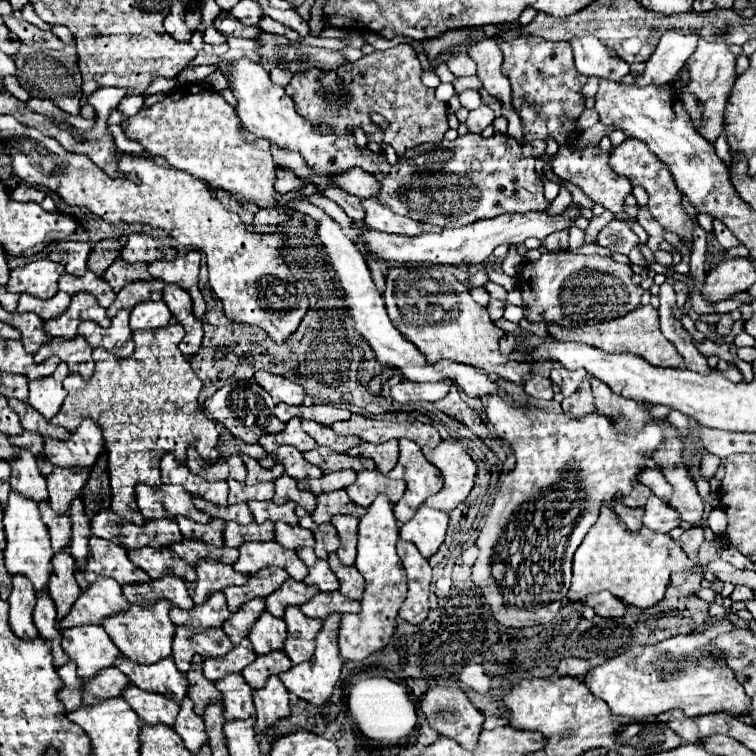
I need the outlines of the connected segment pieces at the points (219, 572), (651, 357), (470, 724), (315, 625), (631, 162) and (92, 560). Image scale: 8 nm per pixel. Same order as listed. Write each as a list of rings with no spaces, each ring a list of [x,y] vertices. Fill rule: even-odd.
[[[207,558],[199,560],[199,564],[195,564],[195,572],[197,572],[197,580],[193,580],[193,582],[187,580],[187,590],[195,604],[205,602],[205,598],[211,592],[223,590],[229,584],[241,586],[249,578],[249,576],[243,576],[241,572],[235,572],[229,564],[219,564],[215,560],[207,560]]]
[[[651,304],[647,306],[639,306],[633,312],[609,320],[609,322],[601,322],[601,324],[591,324],[591,326],[579,326],[579,328],[563,328],[557,324],[549,324],[549,334],[555,340],[573,340],[573,342],[583,342],[595,348],[601,348],[605,352],[633,352],[643,356],[647,362],[651,364],[661,364],[667,368],[679,368],[683,364],[681,354],[677,352],[677,348],[663,336],[661,328],[659,328],[659,310],[653,308]]]
[[[431,686],[423,700],[421,700],[421,712],[425,714],[429,726],[433,730],[437,730],[439,734],[453,738],[455,742],[463,744],[463,748],[473,750],[481,732],[481,724],[483,724],[483,714],[471,704],[471,700],[467,698],[467,694],[457,688],[457,686]]]
[[[287,606],[283,620],[287,622],[287,640],[283,652],[293,660],[293,664],[301,664],[311,658],[315,650],[315,636],[323,628],[321,620],[311,620],[303,616],[297,606]]]
[[[627,138],[623,144],[615,146],[611,150],[611,156],[609,156],[609,164],[611,168],[619,174],[619,176],[627,176],[631,180],[633,186],[641,186],[647,190],[649,194],[649,212],[653,214],[653,218],[667,230],[667,232],[673,232],[677,234],[681,240],[685,242],[691,242],[693,240],[693,226],[695,226],[695,220],[685,212],[683,204],[681,204],[681,194],[679,190],[675,188],[675,182],[673,182],[673,176],[667,168],[667,164],[663,164],[661,160],[657,160],[655,154],[651,154],[643,142],[639,140],[633,140],[633,138]]]
[[[97,536],[89,538],[89,558],[83,576],[87,582],[93,582],[97,576],[111,576],[119,584],[151,580],[127,558],[127,550],[123,546],[111,544],[111,540],[103,540]]]

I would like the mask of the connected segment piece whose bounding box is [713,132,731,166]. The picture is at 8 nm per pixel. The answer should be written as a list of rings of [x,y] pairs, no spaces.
[[[721,132],[721,136],[715,140],[715,152],[717,152],[717,156],[729,166],[731,164],[731,150],[729,150],[729,144],[727,144],[727,134],[725,132]]]

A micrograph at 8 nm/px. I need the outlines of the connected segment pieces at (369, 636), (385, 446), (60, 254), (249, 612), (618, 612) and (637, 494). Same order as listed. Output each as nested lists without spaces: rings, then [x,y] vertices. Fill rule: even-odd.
[[[379,494],[373,504],[367,508],[365,516],[359,520],[359,544],[357,544],[357,562],[355,562],[355,568],[363,574],[365,578],[365,592],[363,592],[363,598],[361,598],[361,612],[359,614],[343,614],[341,616],[341,626],[339,626],[339,650],[341,650],[341,656],[345,660],[363,660],[367,658],[369,654],[385,648],[395,632],[395,618],[397,618],[397,612],[405,600],[405,594],[407,594],[407,578],[405,578],[405,572],[403,572],[403,564],[399,560],[399,554],[397,554],[397,538],[399,538],[399,522],[395,520],[393,516],[393,506],[391,502],[387,500],[387,496]]]
[[[387,440],[383,444],[371,444],[371,442],[361,442],[359,444],[361,456],[375,460],[377,468],[387,474],[395,464],[397,464],[397,456],[399,456],[399,448],[397,448],[397,440]]]
[[[59,242],[49,252],[47,258],[63,264],[69,274],[83,276],[83,272],[87,270],[89,252],[91,252],[91,244],[87,244],[87,242]]]
[[[249,600],[247,604],[243,604],[243,608],[239,608],[237,612],[233,612],[225,622],[223,622],[223,632],[229,636],[229,640],[233,644],[239,644],[243,636],[249,634],[251,624],[257,620],[257,616],[265,610],[265,600]]]
[[[597,592],[595,596],[587,596],[585,602],[595,610],[595,614],[603,618],[617,618],[625,614],[625,604],[619,598],[613,598],[609,592]]]
[[[635,482],[633,484],[633,492],[623,500],[627,506],[631,506],[631,508],[639,508],[639,506],[643,506],[645,502],[647,502],[647,498],[651,496],[653,492],[645,486],[645,484],[641,484],[641,482]]]

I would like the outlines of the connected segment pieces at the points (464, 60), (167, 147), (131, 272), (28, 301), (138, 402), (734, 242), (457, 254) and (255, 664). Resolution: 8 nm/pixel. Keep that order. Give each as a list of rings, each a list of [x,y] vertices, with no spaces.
[[[457,54],[453,56],[449,62],[447,62],[449,70],[455,74],[455,76],[473,76],[477,74],[477,64],[467,56],[467,54]]]
[[[183,84],[183,86],[179,86],[179,92],[167,94],[163,98],[163,102],[157,102],[149,108],[141,108],[135,116],[125,116],[123,112],[115,109],[111,112],[107,122],[109,124],[117,124],[117,122],[123,124],[125,122],[125,136],[129,140],[137,140],[147,152],[151,152],[151,156],[161,156],[173,168],[187,170],[189,174],[205,180],[211,188],[221,188],[221,190],[229,192],[231,196],[237,198],[239,204],[251,202],[251,204],[257,204],[259,208],[281,210],[281,204],[279,204],[281,194],[273,188],[277,166],[271,160],[269,140],[255,138],[249,142],[247,138],[243,138],[241,136],[243,124],[235,112],[235,108],[231,104],[227,104],[219,92],[207,90],[203,84]]]
[[[117,258],[103,274],[103,278],[111,284],[115,292],[119,292],[125,284],[135,280],[151,280],[147,264],[127,264],[123,258]]]
[[[57,292],[49,300],[41,300],[41,298],[35,298],[31,294],[21,294],[17,310],[19,312],[29,310],[29,312],[39,314],[43,320],[49,320],[49,318],[57,318],[61,312],[65,312],[69,306],[69,300],[71,300],[71,296],[67,296],[65,292]]]
[[[179,322],[167,324],[167,328],[155,328],[155,332],[133,332],[135,350],[127,360],[119,360],[105,348],[95,348],[95,372],[91,378],[69,374],[63,380],[67,398],[51,424],[65,426],[73,432],[81,418],[93,418],[105,438],[109,456],[109,484],[111,484],[111,510],[119,516],[143,524],[143,516],[135,504],[135,486],[153,484],[159,486],[159,458],[171,452],[179,462],[185,462],[185,450],[189,444],[197,444],[203,460],[215,462],[219,458],[217,422],[209,420],[199,406],[199,392],[203,382],[191,368],[187,356],[181,354],[177,344],[185,332]]]
[[[713,220],[713,232],[715,232],[719,244],[721,244],[725,250],[729,250],[729,248],[733,248],[733,246],[739,246],[739,240],[735,238],[735,234],[733,234],[725,224],[721,224],[719,220]]]
[[[573,204],[569,206],[565,212],[561,212],[559,216],[549,216],[547,212],[525,212],[525,214],[505,214],[505,216],[497,216],[493,220],[477,220],[469,226],[463,228],[451,228],[451,230],[443,230],[439,234],[423,234],[423,236],[399,236],[399,234],[387,234],[387,232],[379,232],[373,228],[367,228],[365,222],[359,224],[359,236],[365,242],[365,248],[387,260],[387,262],[397,262],[397,264],[441,264],[441,266],[457,266],[457,268],[469,268],[469,266],[477,266],[483,264],[491,252],[501,246],[501,244],[521,244],[525,242],[529,236],[535,236],[539,240],[543,240],[545,236],[549,236],[551,232],[563,230],[571,226],[571,220],[581,216],[579,208]]]
[[[269,652],[269,654],[257,656],[241,674],[251,688],[261,688],[271,674],[281,674],[291,666],[293,666],[291,660],[283,652]]]

